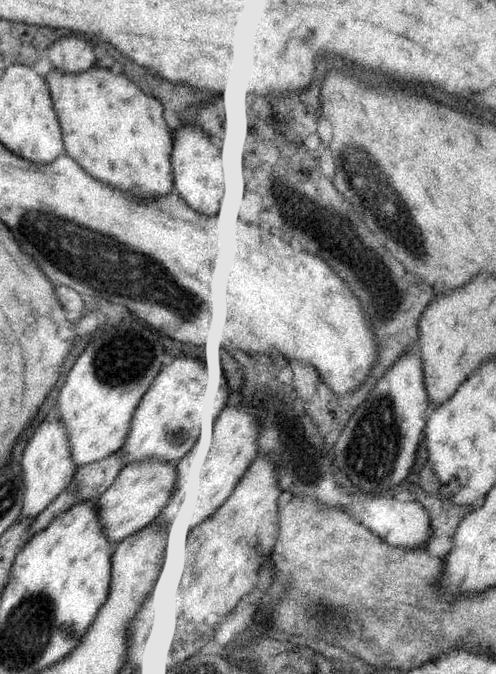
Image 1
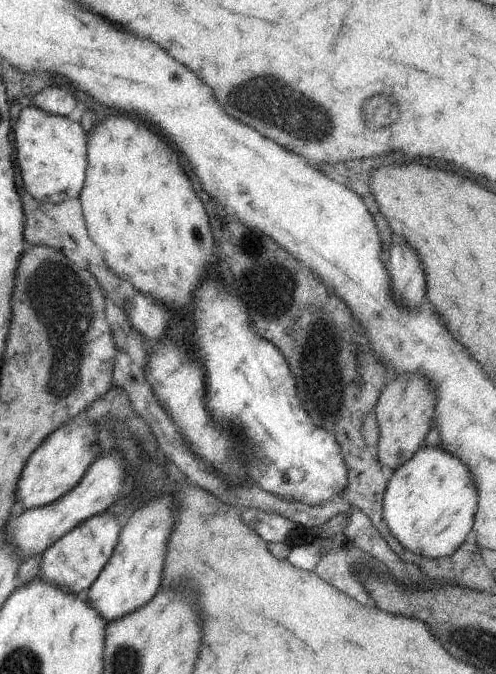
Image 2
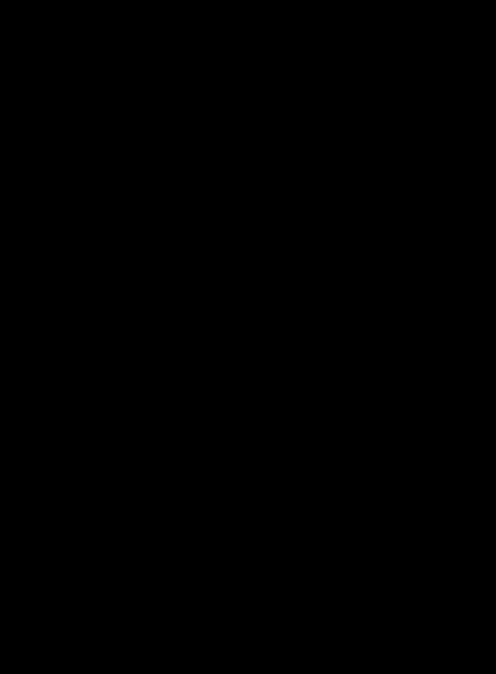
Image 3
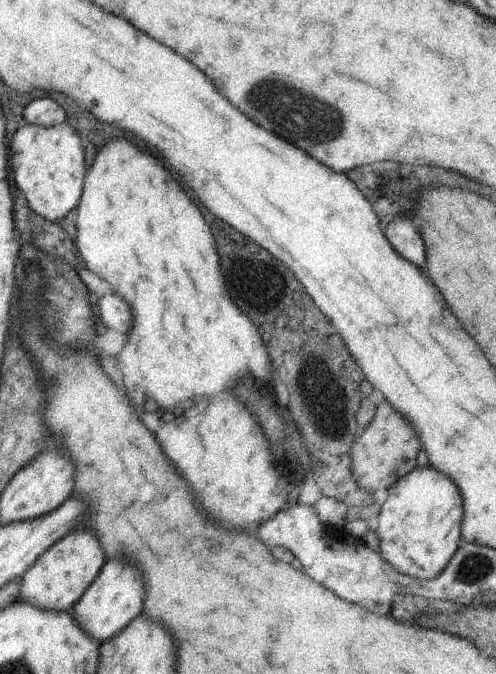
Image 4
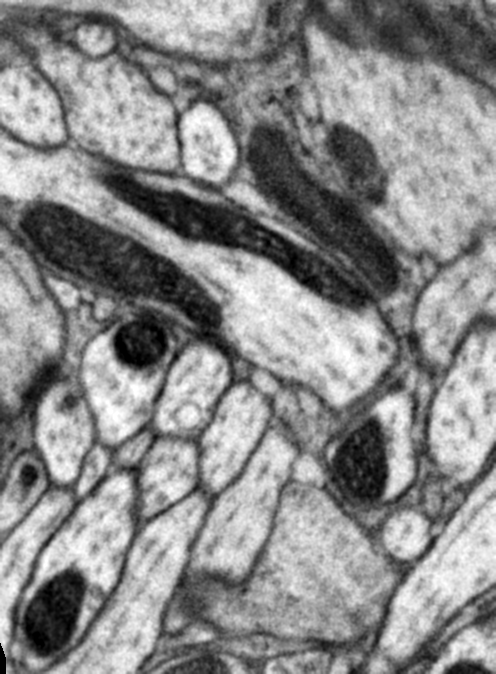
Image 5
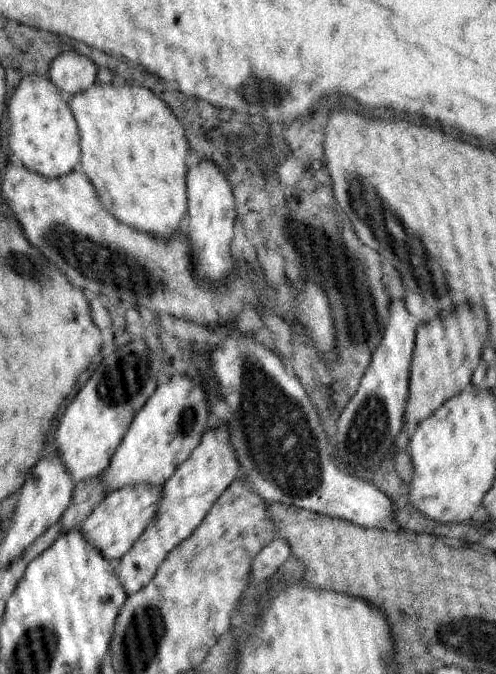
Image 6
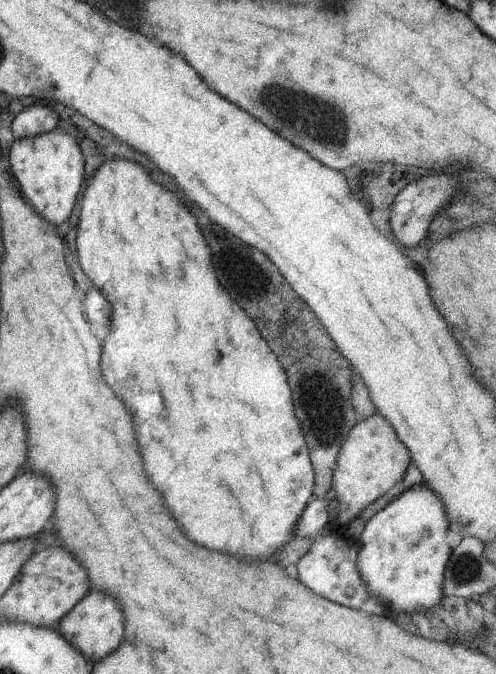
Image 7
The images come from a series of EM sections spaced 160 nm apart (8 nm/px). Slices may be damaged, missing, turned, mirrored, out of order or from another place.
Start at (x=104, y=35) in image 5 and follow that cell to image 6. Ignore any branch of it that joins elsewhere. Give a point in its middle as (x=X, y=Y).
(x=72, y=73)

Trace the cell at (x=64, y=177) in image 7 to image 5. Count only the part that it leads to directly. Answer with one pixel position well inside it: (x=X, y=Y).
(x=24, y=103)

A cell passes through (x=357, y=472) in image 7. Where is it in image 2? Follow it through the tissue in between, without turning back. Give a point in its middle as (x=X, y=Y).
(x=405, y=410)

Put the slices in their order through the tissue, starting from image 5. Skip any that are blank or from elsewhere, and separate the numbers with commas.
5, 1, 6, 2, 4, 7

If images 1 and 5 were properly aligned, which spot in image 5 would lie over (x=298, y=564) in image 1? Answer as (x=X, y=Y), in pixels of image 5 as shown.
(x=296, y=564)

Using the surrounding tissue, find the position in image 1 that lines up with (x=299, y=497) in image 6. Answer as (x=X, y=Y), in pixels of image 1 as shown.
(x=303, y=498)

